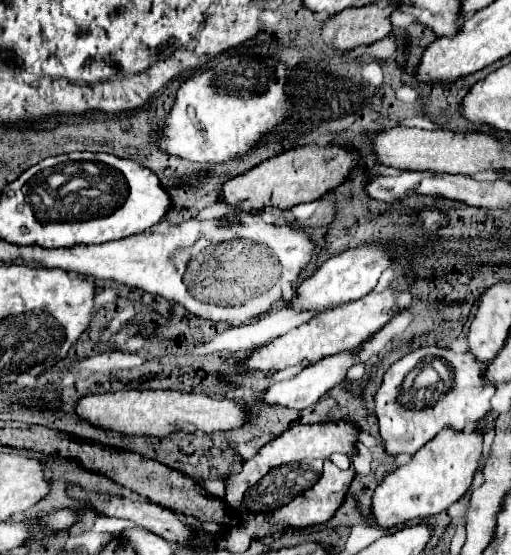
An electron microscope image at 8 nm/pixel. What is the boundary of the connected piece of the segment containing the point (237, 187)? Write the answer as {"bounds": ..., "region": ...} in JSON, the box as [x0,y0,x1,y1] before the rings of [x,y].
{"bounds":[220,145,356,213],"region":[[[306,145],[296,147],[290,151],[284,151],[268,161],[262,161],[260,165],[252,167],[250,171],[236,175],[228,179],[220,187],[220,201],[232,205],[234,213],[256,213],[268,207],[288,211],[294,205],[310,203],[320,199],[324,193],[336,189],[344,183],[348,173],[356,165],[356,153],[350,153],[340,147],[318,147],[318,145]]]}

